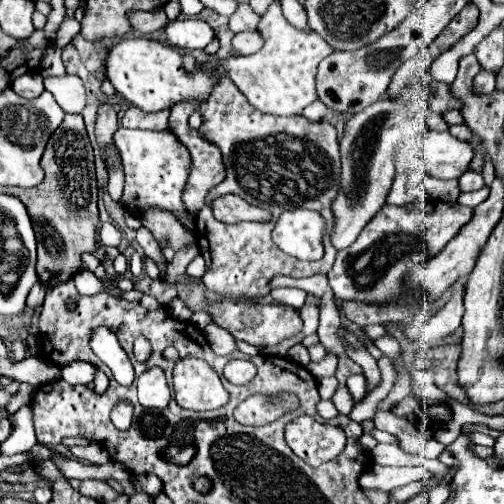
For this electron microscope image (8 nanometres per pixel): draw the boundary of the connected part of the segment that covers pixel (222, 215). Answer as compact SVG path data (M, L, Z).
M228 195L212 201L212 213L222 223L240 223L240 221L268 221L264 209L256 209L246 203L242 197Z

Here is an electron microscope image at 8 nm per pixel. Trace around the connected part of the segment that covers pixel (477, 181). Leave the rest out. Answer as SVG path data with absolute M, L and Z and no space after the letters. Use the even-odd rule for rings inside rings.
M472 171L462 173L456 181L460 183L460 189L462 189L462 191L476 191L476 189L482 189L482 187L484 187L482 175L480 175L480 173L472 173Z

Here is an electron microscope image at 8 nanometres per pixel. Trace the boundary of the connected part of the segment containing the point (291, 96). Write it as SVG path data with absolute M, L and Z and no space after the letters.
M274 1L260 17L258 31L264 37L262 51L254 55L228 57L228 73L246 95L248 103L258 111L272 115L300 115L304 107L316 101L316 69L334 49L316 31L302 31L290 25L278 1Z

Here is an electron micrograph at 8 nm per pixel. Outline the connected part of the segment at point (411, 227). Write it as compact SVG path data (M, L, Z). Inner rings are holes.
M436 203L432 211L384 205L380 213L364 225L358 239L338 253L336 263L328 273L334 297L376 303L398 299L404 295L404 273L414 269L416 263L434 257L458 233L458 229L470 221L470 217L470 207L450 203Z

